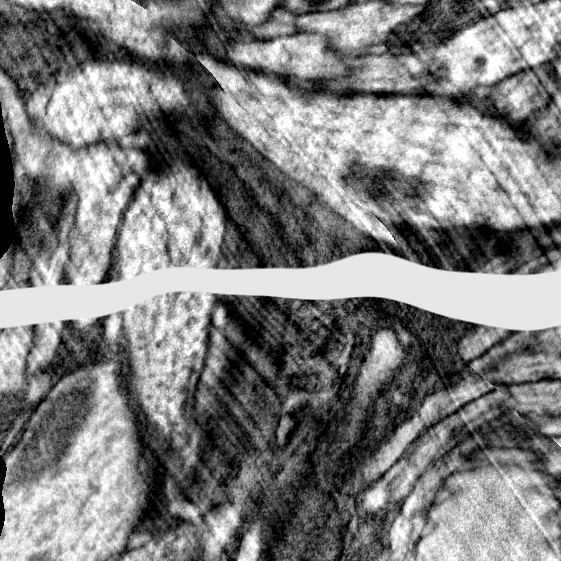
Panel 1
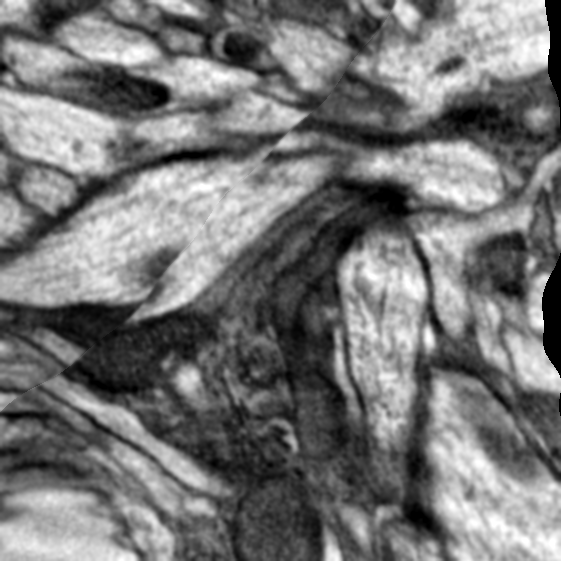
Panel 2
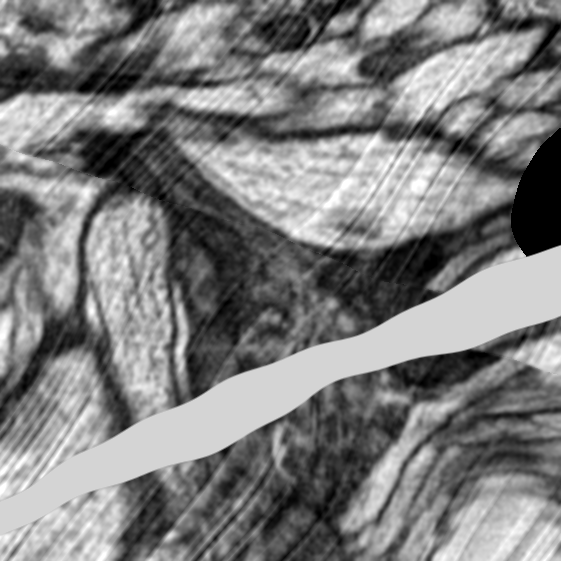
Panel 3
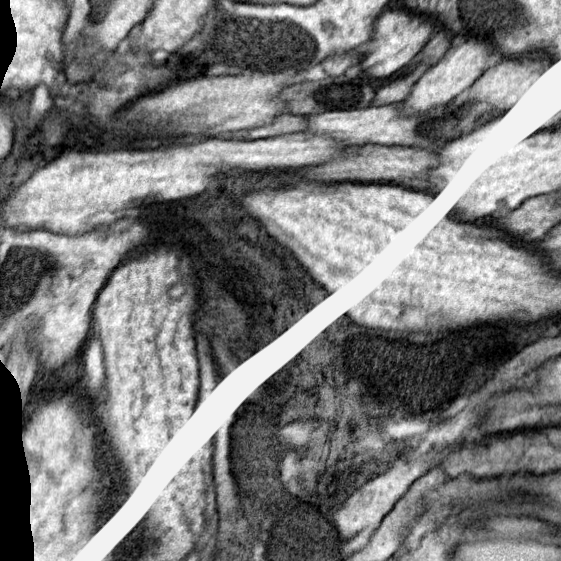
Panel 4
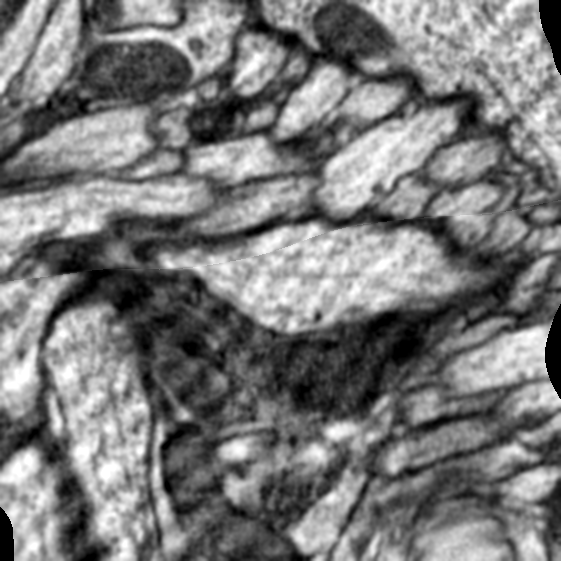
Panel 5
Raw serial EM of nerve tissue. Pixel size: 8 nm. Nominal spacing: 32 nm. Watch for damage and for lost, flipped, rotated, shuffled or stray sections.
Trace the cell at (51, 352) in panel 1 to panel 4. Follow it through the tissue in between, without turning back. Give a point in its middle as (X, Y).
(21, 366)

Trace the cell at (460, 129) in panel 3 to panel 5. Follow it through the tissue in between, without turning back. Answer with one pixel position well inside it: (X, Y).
(409, 198)

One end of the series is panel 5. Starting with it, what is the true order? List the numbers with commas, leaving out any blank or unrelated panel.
5, 4, 3, 2, 1

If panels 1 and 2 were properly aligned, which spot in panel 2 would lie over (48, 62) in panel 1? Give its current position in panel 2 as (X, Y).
(506, 141)

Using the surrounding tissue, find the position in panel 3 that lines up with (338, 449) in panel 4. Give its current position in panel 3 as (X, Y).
(327, 419)

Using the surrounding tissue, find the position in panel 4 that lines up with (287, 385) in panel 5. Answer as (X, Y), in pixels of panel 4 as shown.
(355, 379)

